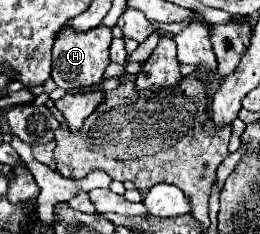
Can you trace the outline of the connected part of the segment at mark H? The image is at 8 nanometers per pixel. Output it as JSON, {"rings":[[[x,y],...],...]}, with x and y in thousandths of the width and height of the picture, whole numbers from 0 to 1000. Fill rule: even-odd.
{"rings":[[[250,111],[204,188],[204,282],[196,282],[196,333],[227,376],[273,385],[296,368],[350,368],[373,359],[396,333],[404,291],[419,282],[419,197],[427,197],[435,145],[412,111],[350,120],[342,137],[281,137],[281,120]]]}

